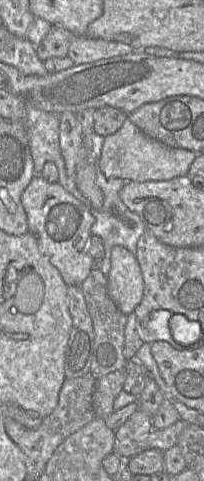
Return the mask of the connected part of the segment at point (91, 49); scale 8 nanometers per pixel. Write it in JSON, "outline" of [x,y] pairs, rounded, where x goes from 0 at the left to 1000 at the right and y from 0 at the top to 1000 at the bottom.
{"outline":[[[368,77],[348,87],[328,116],[368,135],[466,129],[564,116],[598,116],[662,106],[637,94],[520,85],[446,77]]]}

